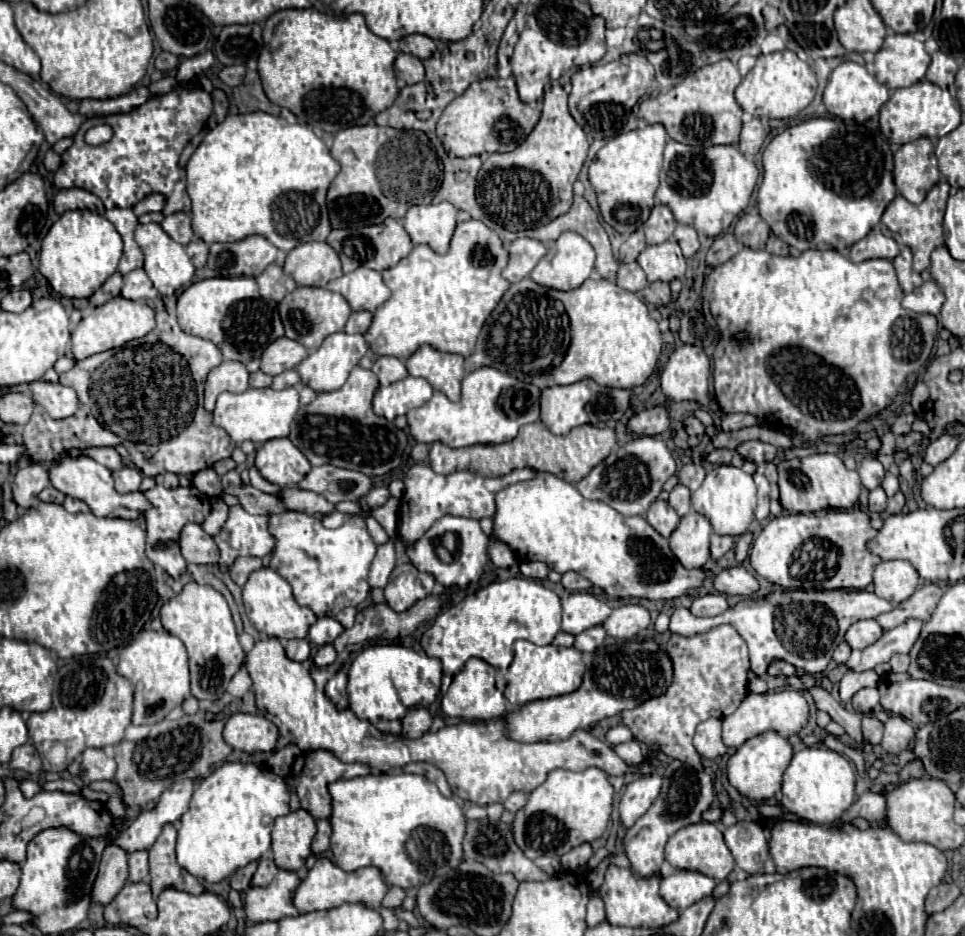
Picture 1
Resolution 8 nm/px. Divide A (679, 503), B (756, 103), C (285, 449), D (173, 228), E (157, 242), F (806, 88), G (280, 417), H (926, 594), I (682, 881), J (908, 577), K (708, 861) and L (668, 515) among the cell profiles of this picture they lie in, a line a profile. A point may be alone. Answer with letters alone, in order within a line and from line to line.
A
B F
C
D
E
G
H
I
J
K
L

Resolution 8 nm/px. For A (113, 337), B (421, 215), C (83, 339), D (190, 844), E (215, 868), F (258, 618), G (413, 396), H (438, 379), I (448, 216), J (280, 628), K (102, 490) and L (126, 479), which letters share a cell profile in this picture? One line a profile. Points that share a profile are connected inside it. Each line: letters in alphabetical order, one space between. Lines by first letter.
A C
B I
D E
F J
G
H
K
L

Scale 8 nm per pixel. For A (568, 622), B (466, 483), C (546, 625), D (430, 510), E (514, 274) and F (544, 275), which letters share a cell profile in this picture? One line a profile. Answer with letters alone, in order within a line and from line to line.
A
B D
C
E
F

